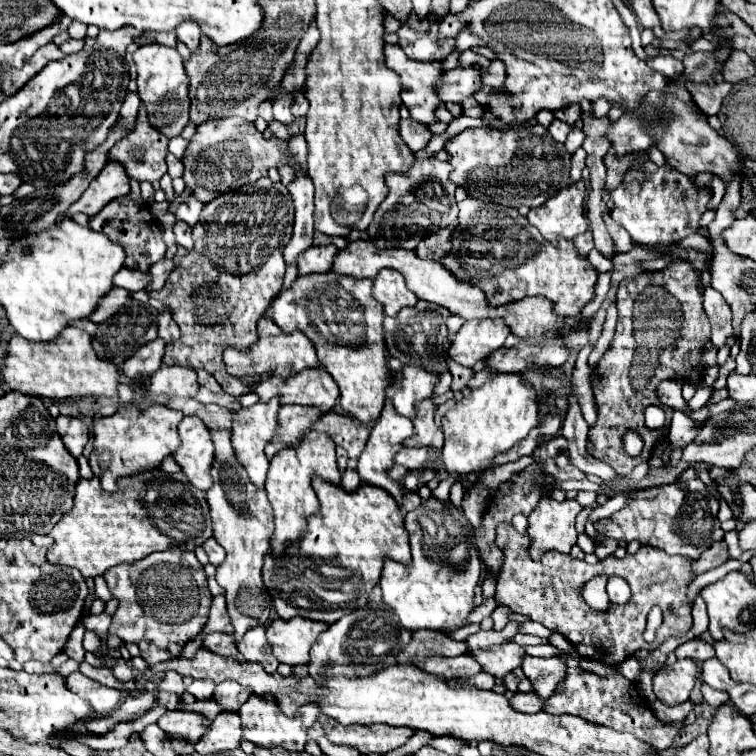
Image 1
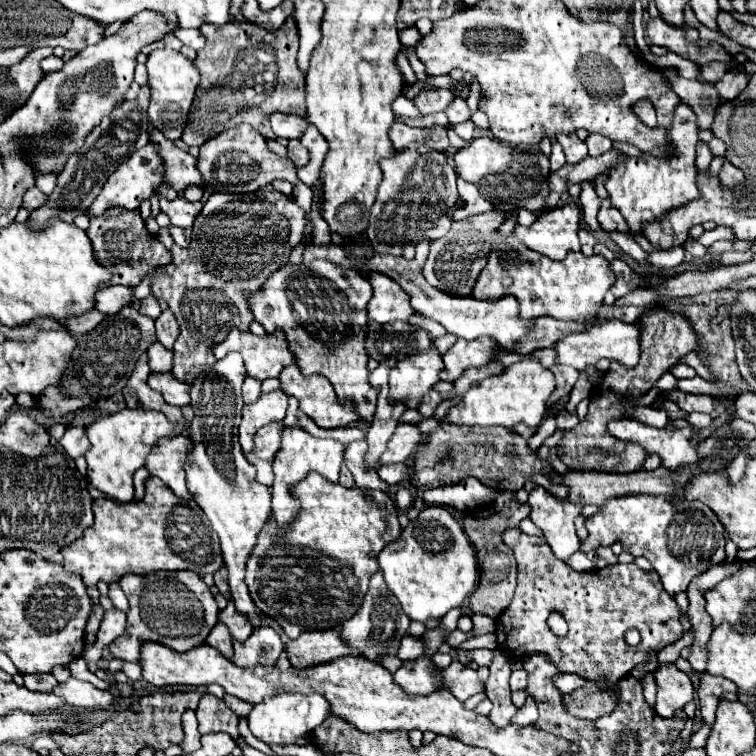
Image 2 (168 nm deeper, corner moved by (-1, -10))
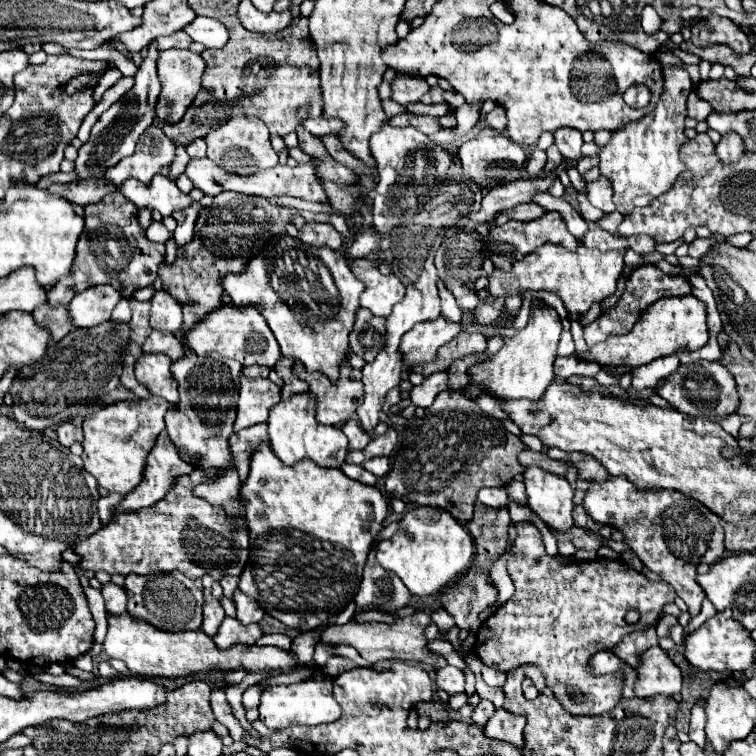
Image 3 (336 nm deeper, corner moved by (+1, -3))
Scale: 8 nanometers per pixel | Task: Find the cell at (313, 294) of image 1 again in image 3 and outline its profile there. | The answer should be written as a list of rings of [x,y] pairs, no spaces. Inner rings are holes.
[[[287,234],[277,236],[277,242],[267,244],[263,248],[263,254],[257,254],[257,258],[253,258],[247,264],[247,270],[243,274],[225,276],[223,288],[231,296],[231,300],[235,302],[235,306],[239,310],[257,308],[265,316],[285,358],[303,362],[307,372],[317,372],[317,370],[323,372],[331,382],[339,380],[339,368],[341,368],[341,364],[347,362],[347,358],[351,354],[349,334],[355,324],[355,312],[359,310],[359,294],[365,290],[365,284],[361,284],[361,280],[357,280],[357,276],[349,268],[347,258],[341,252],[335,252],[327,246],[305,252],[305,244],[301,240],[297,240],[297,238],[293,240]],[[327,270],[337,288],[335,296],[327,292]]]

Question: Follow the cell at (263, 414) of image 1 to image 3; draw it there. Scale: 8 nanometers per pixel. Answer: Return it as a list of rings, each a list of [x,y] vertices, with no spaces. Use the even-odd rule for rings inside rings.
[[[241,378],[239,388],[239,402],[237,402],[237,420],[235,430],[259,424],[261,420],[267,420],[269,408],[279,402],[279,386],[275,386],[267,378]]]

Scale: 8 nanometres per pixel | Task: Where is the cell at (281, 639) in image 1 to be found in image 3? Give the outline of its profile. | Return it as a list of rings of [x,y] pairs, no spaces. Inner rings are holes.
[[[417,612],[413,616],[405,616],[395,620],[393,624],[383,624],[383,622],[347,622],[347,624],[327,624],[321,630],[321,638],[319,642],[323,644],[349,644],[353,646],[367,662],[377,662],[377,660],[385,660],[385,658],[395,658],[395,660],[417,660],[417,662],[425,662],[429,666],[445,666],[445,658],[433,654],[427,650],[427,638],[423,634],[423,630],[427,628],[427,624],[431,622],[431,616],[425,612]]]

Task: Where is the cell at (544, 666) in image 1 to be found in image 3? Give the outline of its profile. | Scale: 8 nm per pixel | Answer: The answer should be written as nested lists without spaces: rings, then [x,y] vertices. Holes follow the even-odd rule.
[[[499,708],[495,716],[485,724],[483,732],[489,734],[491,738],[499,738],[503,742],[511,742],[513,746],[523,748],[523,728],[525,728],[525,716],[517,714],[511,716]]]

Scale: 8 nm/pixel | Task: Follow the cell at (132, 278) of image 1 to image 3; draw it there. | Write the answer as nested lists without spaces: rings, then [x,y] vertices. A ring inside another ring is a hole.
[[[109,284],[91,286],[81,294],[77,294],[69,302],[67,310],[75,326],[93,328],[111,318],[111,312],[119,302],[119,298],[121,298],[121,292],[111,288]]]

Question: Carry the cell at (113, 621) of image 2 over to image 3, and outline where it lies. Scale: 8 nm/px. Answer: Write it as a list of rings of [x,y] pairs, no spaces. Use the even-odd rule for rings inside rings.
[[[105,584],[101,590],[103,598],[105,598],[105,608],[111,616],[119,616],[125,612],[125,604],[127,604],[127,594],[123,588],[115,586],[115,584]]]

